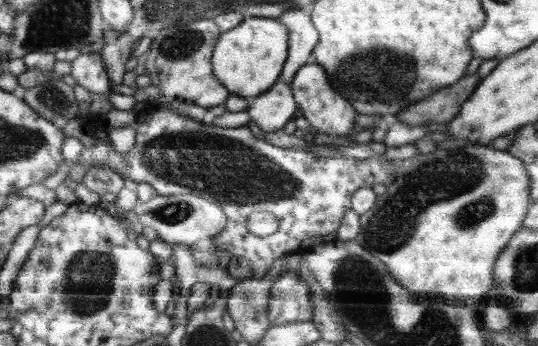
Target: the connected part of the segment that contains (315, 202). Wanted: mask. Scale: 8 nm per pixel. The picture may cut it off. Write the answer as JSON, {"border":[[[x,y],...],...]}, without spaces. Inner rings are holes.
{"border":[[[154,109],[136,128],[136,142],[124,158],[112,142],[104,142],[90,132],[94,144],[80,154],[83,167],[98,167],[114,170],[126,182],[150,183],[159,195],[182,194],[186,191],[198,193],[215,202],[227,218],[223,231],[214,236],[216,247],[228,251],[232,256],[244,257],[248,261],[252,278],[260,278],[272,268],[273,262],[289,253],[304,252],[310,247],[329,244],[337,240],[338,229],[344,215],[350,210],[351,198],[361,188],[376,185],[388,186],[391,181],[393,163],[385,154],[358,159],[355,157],[323,157],[311,155],[295,148],[278,147],[268,141],[256,138],[247,126],[225,128],[179,115],[172,109]],[[256,211],[268,211],[278,219],[275,233],[266,237],[252,235],[246,228],[248,217]]]}

